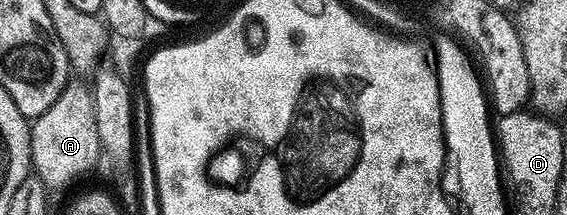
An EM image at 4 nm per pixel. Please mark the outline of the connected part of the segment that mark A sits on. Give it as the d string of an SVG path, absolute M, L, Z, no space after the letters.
M68 82L66 89L31 123L31 161L34 174L48 188L67 187L74 179L82 177L101 159L94 117L92 88L83 83Z

